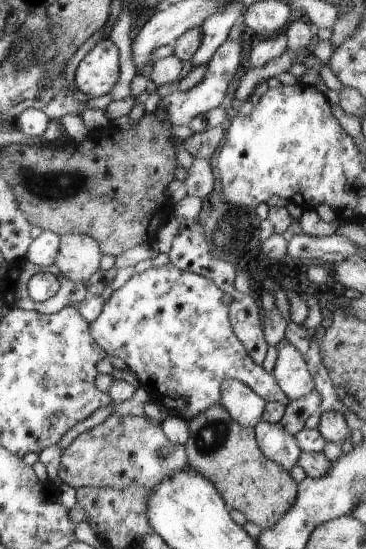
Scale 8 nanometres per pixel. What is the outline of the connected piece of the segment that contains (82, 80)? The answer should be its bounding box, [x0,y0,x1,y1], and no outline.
[75,39,120,97]

